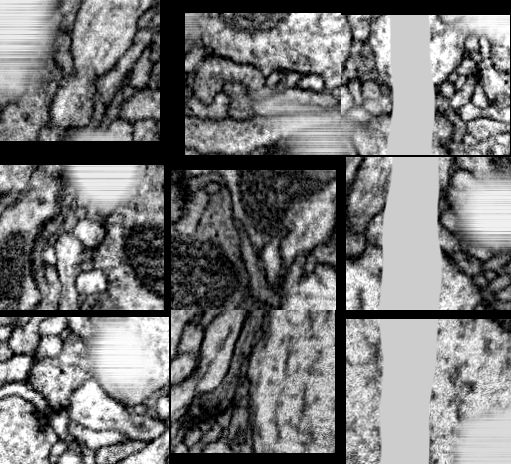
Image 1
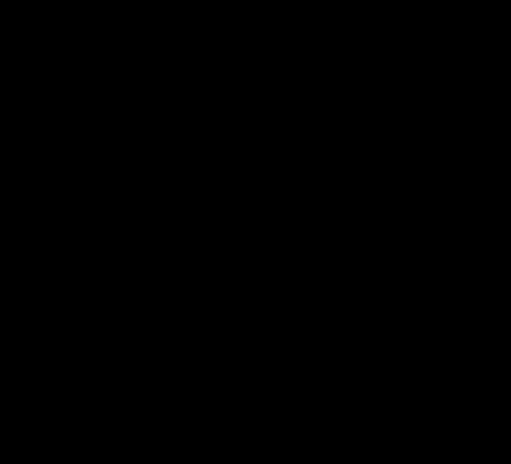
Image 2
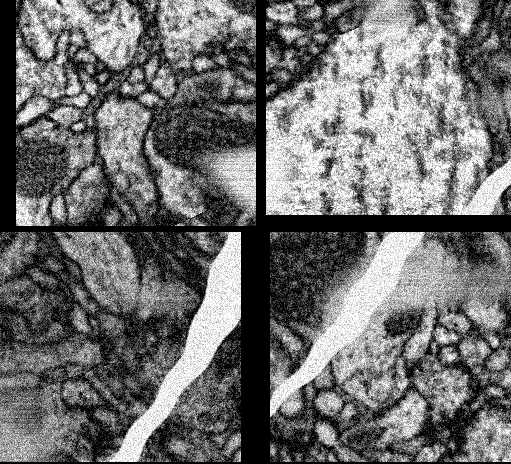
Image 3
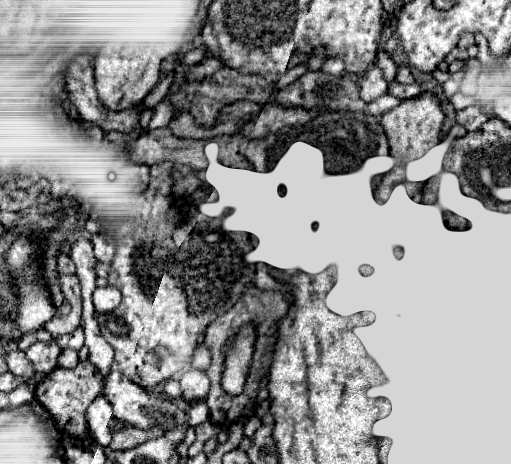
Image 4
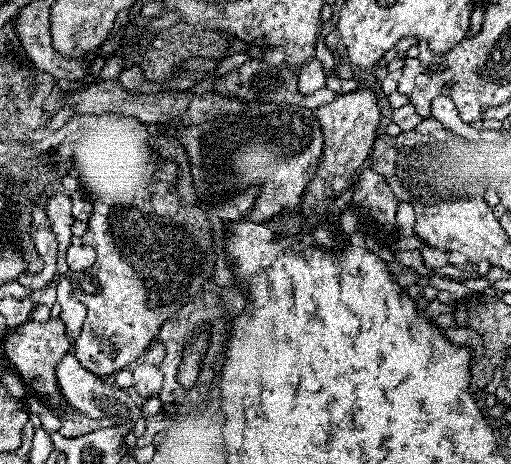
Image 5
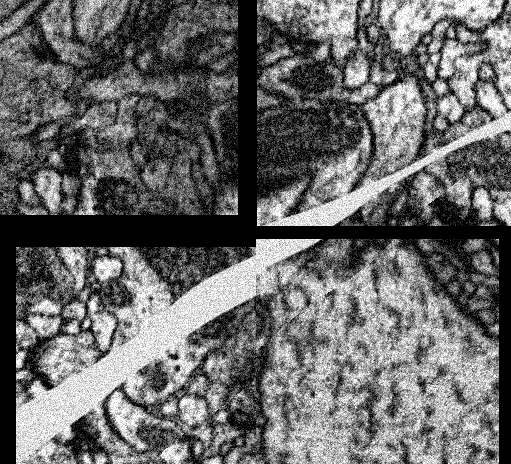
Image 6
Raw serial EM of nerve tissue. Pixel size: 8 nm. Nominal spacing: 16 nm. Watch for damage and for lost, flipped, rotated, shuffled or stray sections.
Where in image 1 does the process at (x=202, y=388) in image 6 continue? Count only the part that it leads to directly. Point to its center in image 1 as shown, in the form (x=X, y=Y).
(x=194, y=335)

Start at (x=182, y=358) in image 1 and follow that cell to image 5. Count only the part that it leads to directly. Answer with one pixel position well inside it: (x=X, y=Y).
(x=148, y=380)

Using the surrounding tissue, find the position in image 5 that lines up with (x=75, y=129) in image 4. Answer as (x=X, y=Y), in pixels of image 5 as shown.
(x=26, y=75)

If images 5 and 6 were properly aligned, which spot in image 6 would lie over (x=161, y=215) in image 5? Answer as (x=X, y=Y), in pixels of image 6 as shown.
(x=150, y=188)

